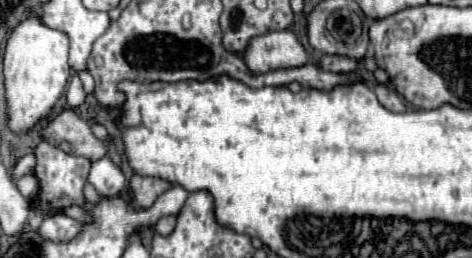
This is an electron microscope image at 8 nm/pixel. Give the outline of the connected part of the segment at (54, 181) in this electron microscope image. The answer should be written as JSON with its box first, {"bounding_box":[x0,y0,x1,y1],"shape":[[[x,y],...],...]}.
{"bounding_box":[31,142,91,214],"shape":[[[41,142],[35,146],[35,176],[39,180],[39,194],[37,200],[31,202],[31,208],[35,208],[41,214],[59,214],[69,206],[85,206],[85,194],[83,188],[87,184],[87,174],[91,168],[91,160],[71,156],[47,142]]]}

